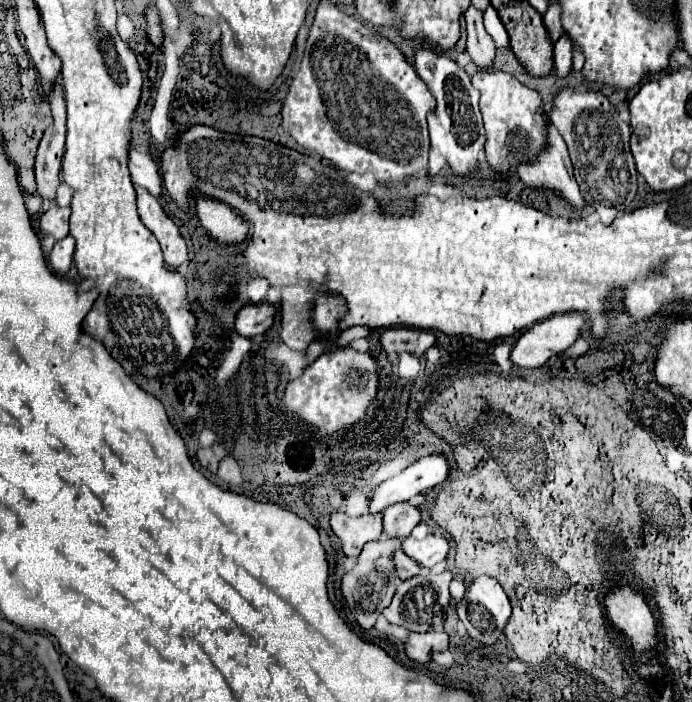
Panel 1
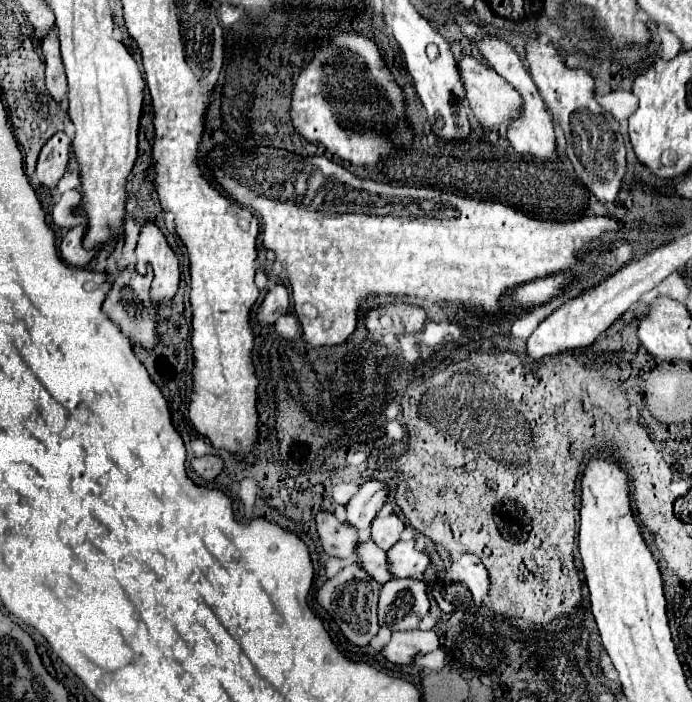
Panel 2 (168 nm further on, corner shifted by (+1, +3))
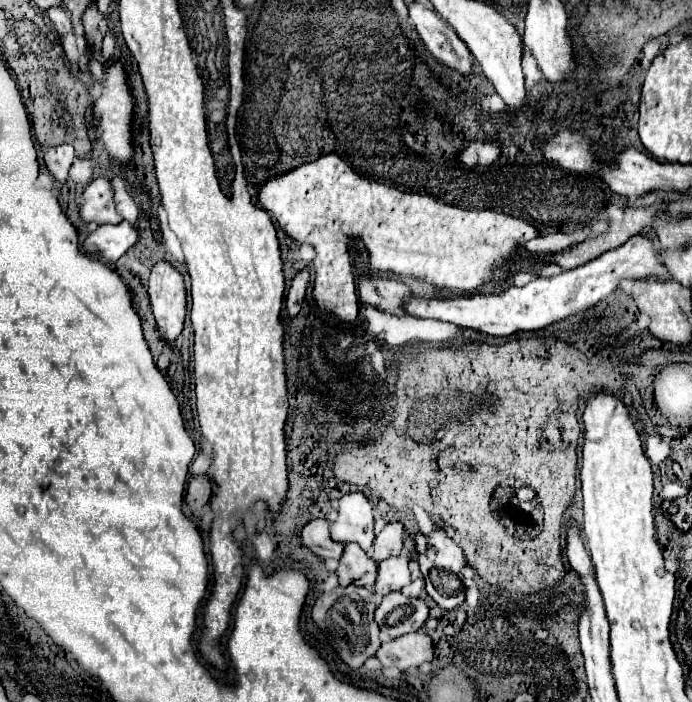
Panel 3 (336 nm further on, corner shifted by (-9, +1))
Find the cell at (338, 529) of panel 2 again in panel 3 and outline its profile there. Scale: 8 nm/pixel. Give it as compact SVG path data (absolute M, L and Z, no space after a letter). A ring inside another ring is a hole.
M325 519L309 521L301 531L301 543L321 559L339 559L343 545L331 541L329 523Z

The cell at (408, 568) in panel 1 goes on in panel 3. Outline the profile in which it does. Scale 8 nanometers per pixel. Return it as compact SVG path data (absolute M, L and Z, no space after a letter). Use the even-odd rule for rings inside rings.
M347 543L343 555L339 559L339 567L335 569L339 585L357 585L357 587L371 587L375 583L375 563L359 549L357 543Z

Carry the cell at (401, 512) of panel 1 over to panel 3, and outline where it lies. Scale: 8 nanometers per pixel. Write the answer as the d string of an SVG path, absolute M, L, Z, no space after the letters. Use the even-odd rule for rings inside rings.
M389 523L377 533L377 537L369 549L369 557L375 563L379 563L387 557L401 555L401 547L403 547L403 525L401 523Z

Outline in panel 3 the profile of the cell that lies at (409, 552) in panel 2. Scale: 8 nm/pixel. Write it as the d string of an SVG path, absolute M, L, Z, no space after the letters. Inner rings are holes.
M389 557L377 565L377 581L373 585L373 591L377 595L387 595L391 591L399 591L411 583L409 573L409 557Z

